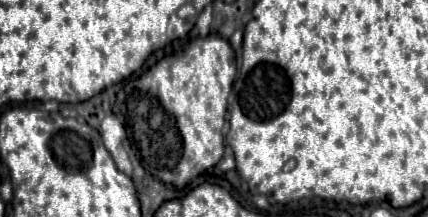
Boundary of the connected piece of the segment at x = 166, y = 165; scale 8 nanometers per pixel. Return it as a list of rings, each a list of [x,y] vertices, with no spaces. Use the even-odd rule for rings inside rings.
[[[208,35],[206,39],[196,39],[188,43],[180,55],[164,57],[152,69],[148,69],[140,79],[124,81],[118,91],[120,109],[128,109],[132,133],[140,149],[142,165],[150,175],[158,175],[160,181],[172,185],[174,189],[188,187],[204,171],[212,169],[224,155],[224,115],[228,107],[228,95],[232,91],[236,75],[236,55],[230,43],[218,35]]]

